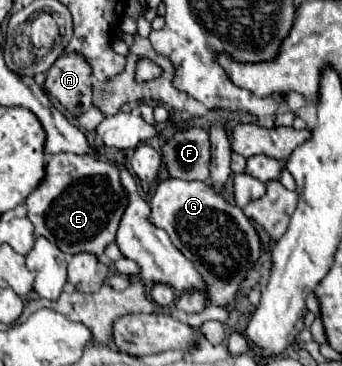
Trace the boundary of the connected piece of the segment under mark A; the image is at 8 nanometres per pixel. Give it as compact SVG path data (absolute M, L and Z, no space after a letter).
M64 53L56 59L56 63L46 73L44 89L56 97L62 107L66 107L72 115L82 115L92 107L92 83L90 83L88 65L80 61L80 57L72 57L72 53Z

